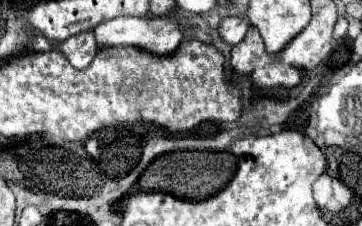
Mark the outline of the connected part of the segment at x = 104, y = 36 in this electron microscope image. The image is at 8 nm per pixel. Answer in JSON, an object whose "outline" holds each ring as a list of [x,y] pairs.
{"outline":[[[115,17],[93,27],[93,33],[99,47],[137,45],[159,55],[173,53],[183,39],[177,19],[151,17]]]}

